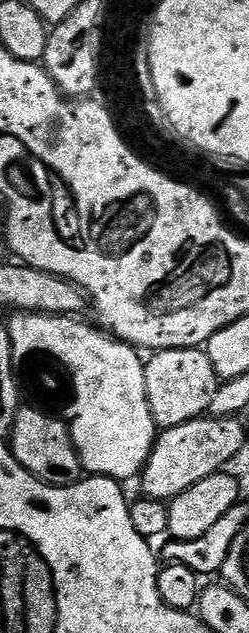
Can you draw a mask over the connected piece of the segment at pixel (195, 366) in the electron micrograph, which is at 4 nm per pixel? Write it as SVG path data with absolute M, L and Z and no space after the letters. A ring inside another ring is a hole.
M173 348L155 352L145 361L146 397L159 429L180 426L189 420L199 419L210 410L212 394L216 394L219 378L212 370L205 351L196 348Z

